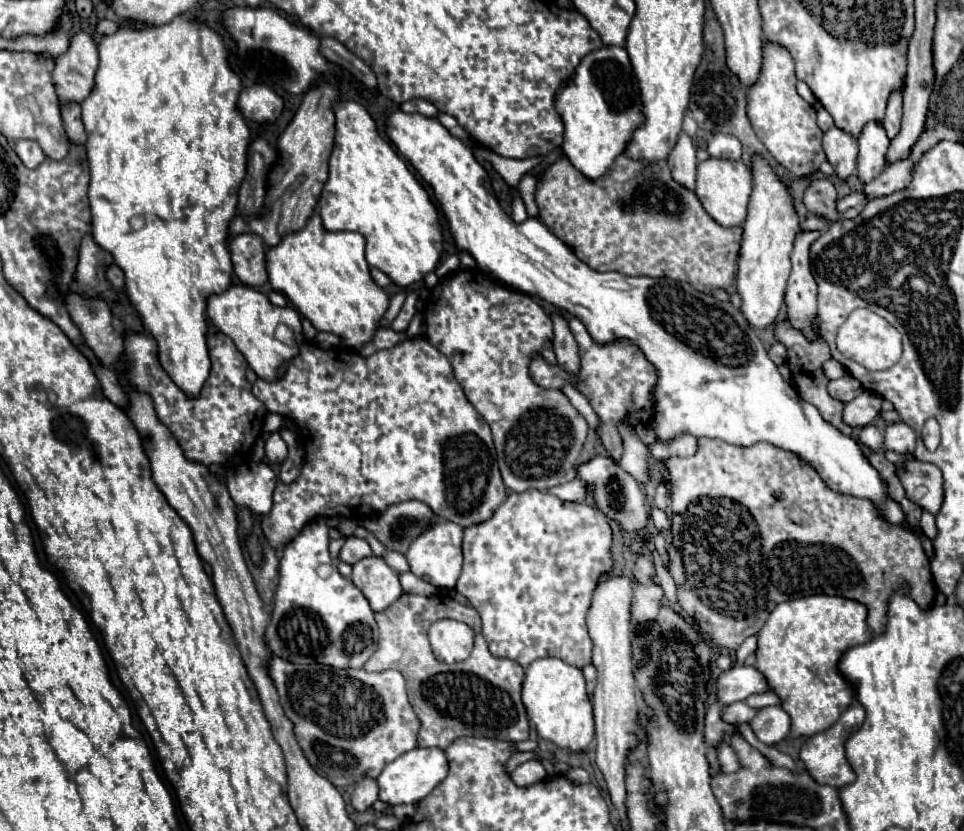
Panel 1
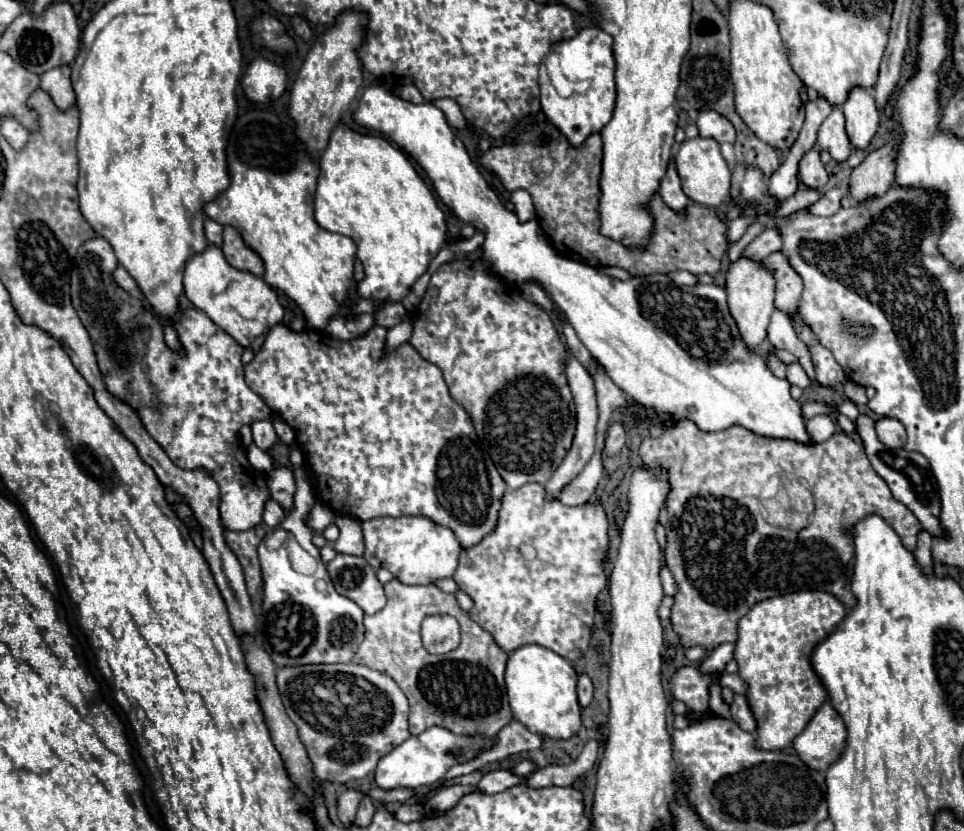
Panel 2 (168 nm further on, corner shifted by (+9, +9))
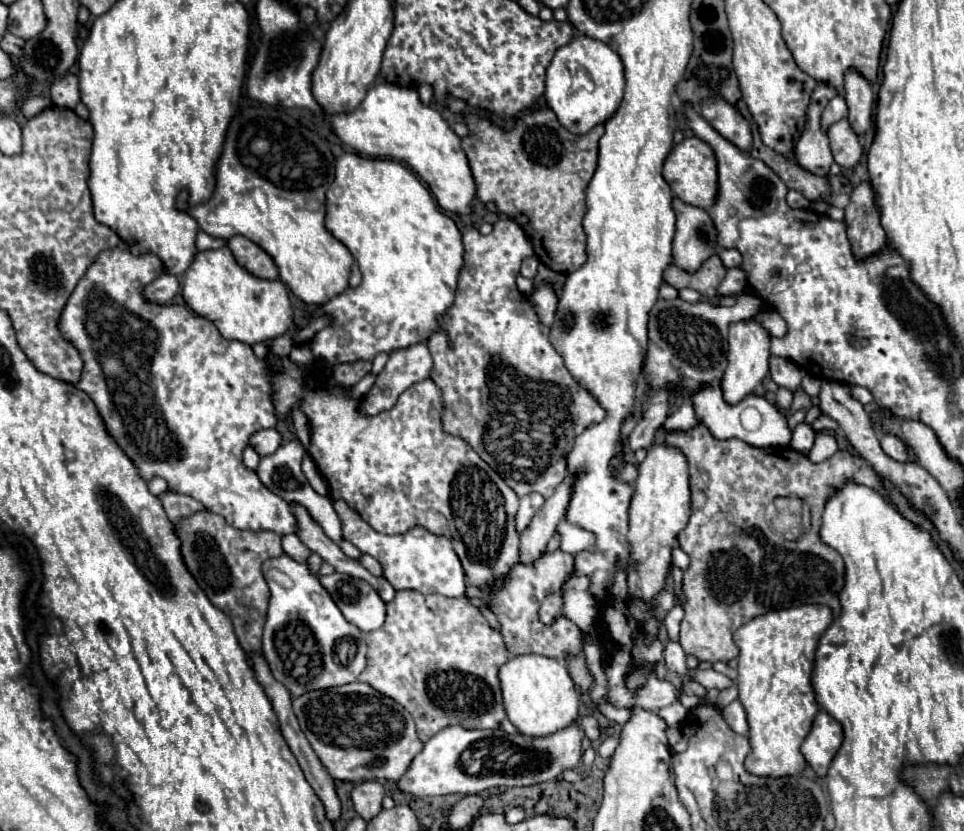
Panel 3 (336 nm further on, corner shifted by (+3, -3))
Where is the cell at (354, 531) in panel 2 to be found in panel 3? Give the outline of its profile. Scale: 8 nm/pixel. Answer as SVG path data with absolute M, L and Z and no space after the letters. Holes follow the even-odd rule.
M363 553L363 555L359 557L359 563L361 563L369 573L373 573L373 575L381 575L381 565L379 565L379 561L373 559L373 557L369 557L367 553Z

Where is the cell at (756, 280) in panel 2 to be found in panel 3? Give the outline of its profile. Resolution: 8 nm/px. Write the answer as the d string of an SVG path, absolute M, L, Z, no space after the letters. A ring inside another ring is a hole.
M757 315L741 319L729 327L729 365L723 375L723 397L727 403L739 403L745 395L753 393L755 387L763 381L763 377L769 371L767 367L767 361L771 357L769 345L771 345L771 335L761 325Z

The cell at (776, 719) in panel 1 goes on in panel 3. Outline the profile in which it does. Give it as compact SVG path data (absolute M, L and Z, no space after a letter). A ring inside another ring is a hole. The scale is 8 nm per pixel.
M733 701L731 705L727 705L721 713L723 713L727 725L729 725L735 733L739 733L739 735L743 735L743 737L749 737L747 715L745 715L745 709L743 709L743 705L741 705L739 701Z

